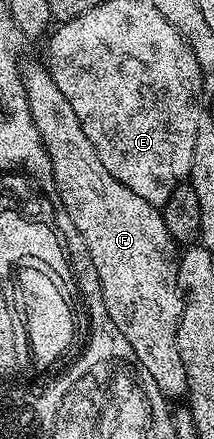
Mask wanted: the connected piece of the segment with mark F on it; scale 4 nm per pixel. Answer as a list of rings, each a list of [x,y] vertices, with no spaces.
[[[24,63],[21,68],[29,110],[37,126],[37,134],[49,154],[49,162],[53,162],[53,178],[64,213],[73,218],[73,226],[77,226],[89,258],[93,258],[93,266],[101,282],[101,294],[105,298],[105,310],[109,310],[109,318],[113,318],[115,324],[114,331],[130,342],[148,380],[157,382],[157,390],[161,390],[163,396],[186,397],[185,362],[181,362],[181,350],[177,350],[177,330],[185,303],[179,282],[180,249],[169,230],[165,230],[162,211],[145,202],[145,198],[133,194],[129,186],[117,182],[117,178],[113,178],[113,174],[101,166],[101,158],[97,158],[93,142],[85,138],[85,130],[81,130],[81,122],[77,122],[73,106],[69,106],[65,94],[57,90],[57,82],[53,82],[50,71],[42,63],[39,64]]]

